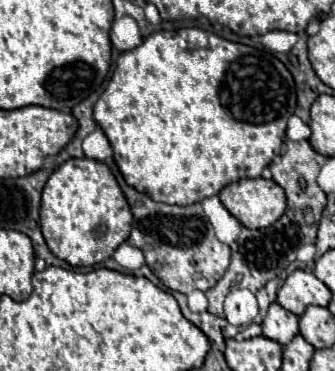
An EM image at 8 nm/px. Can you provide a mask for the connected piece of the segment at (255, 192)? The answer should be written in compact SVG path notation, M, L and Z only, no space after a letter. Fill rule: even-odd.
M239 180L219 192L223 206L245 228L267 228L285 212L285 192L275 180Z

